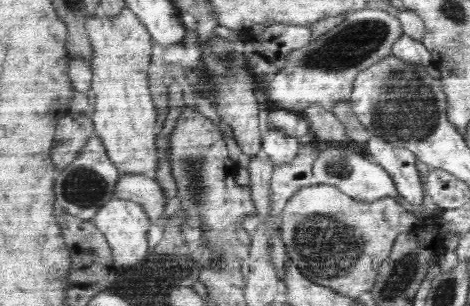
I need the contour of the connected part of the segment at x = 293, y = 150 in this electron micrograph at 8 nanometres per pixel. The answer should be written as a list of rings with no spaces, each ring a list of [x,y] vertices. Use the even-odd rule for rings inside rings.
[[[277,127],[263,128],[261,153],[271,160],[273,166],[292,163],[300,149],[297,137],[290,137]]]

